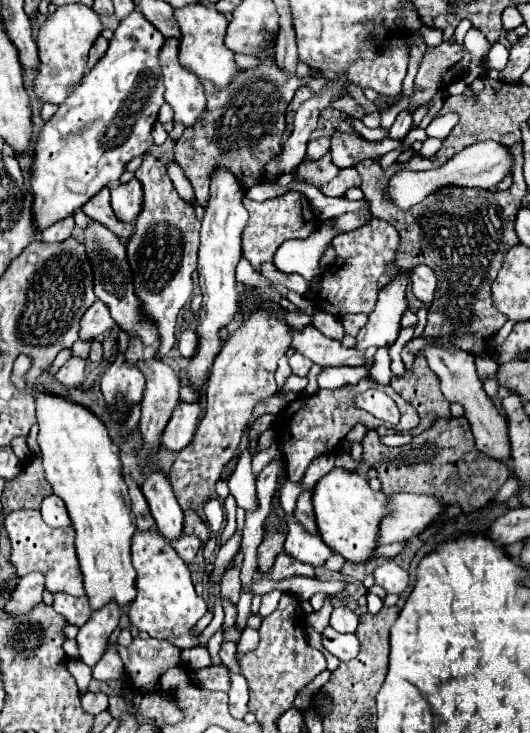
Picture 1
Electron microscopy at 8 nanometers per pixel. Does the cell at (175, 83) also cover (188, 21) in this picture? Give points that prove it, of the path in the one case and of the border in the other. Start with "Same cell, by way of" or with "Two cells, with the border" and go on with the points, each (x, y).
Two cells, with the border (179, 39), (180, 64), (184, 66), (184, 68), (187, 68), (190, 72), (193, 72), (201, 81), (203, 81)

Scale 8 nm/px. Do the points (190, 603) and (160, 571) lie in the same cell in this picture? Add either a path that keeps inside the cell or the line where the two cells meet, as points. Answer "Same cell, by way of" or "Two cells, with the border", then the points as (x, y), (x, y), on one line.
Same cell, by way of (185, 594)

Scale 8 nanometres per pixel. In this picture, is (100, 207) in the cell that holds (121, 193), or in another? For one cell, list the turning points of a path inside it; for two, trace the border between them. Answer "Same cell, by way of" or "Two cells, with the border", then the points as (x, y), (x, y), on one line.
Two cells, with the border (110, 186), (111, 207), (114, 211), (114, 214), (116, 215), (116, 218), (118, 218), (118, 220), (124, 221), (125, 223), (132, 223)

